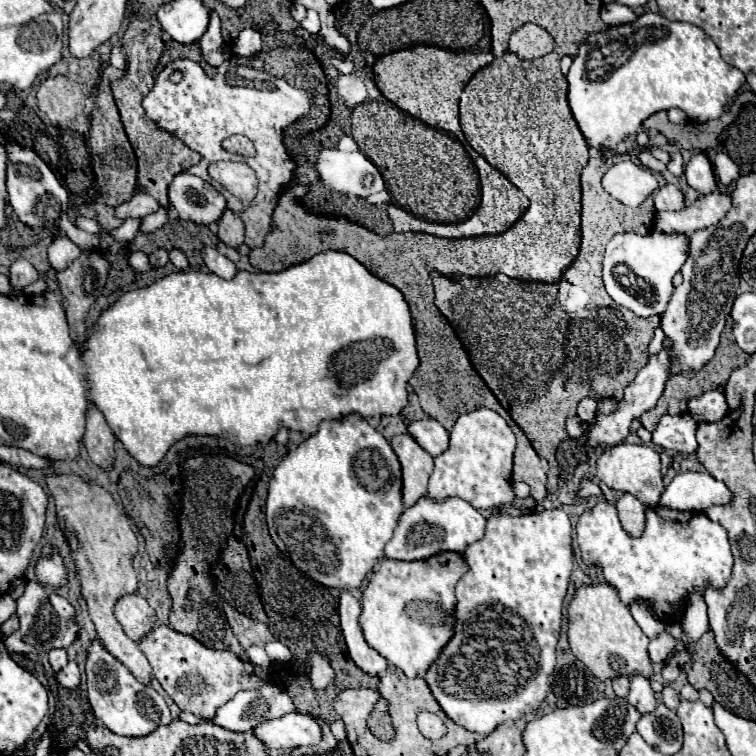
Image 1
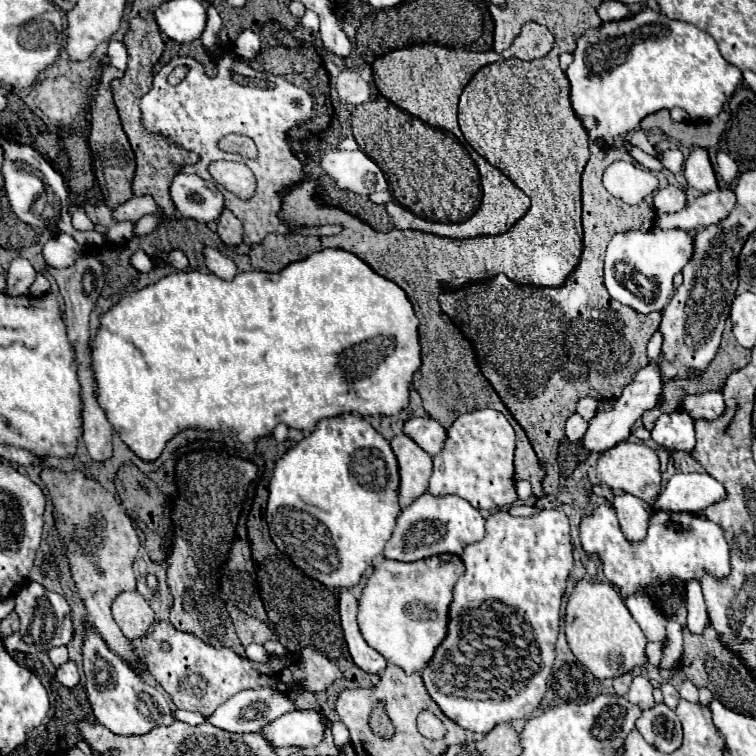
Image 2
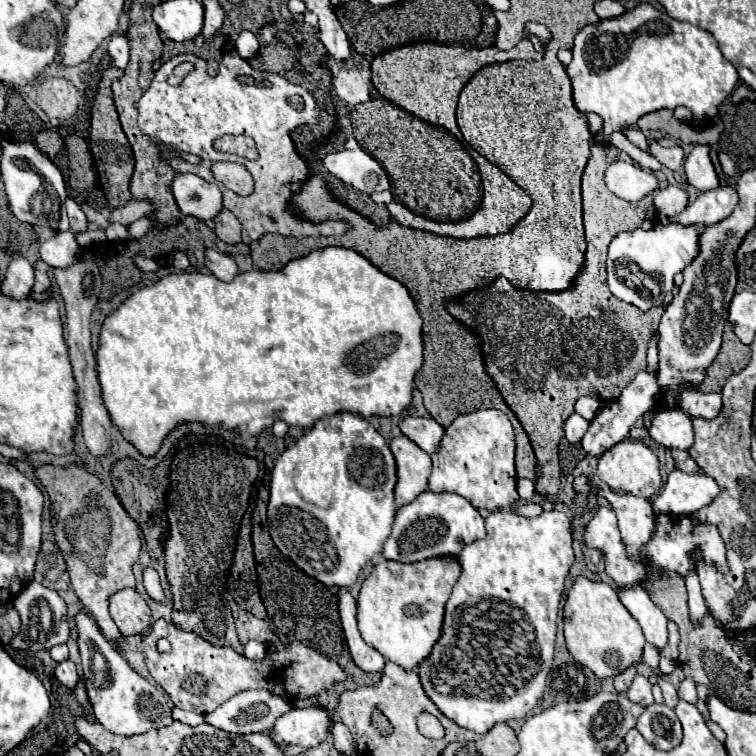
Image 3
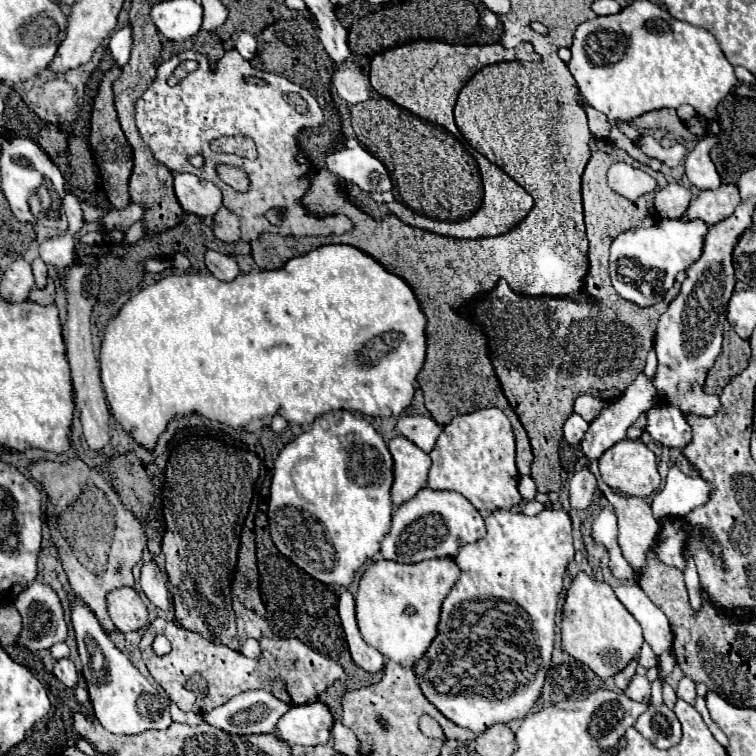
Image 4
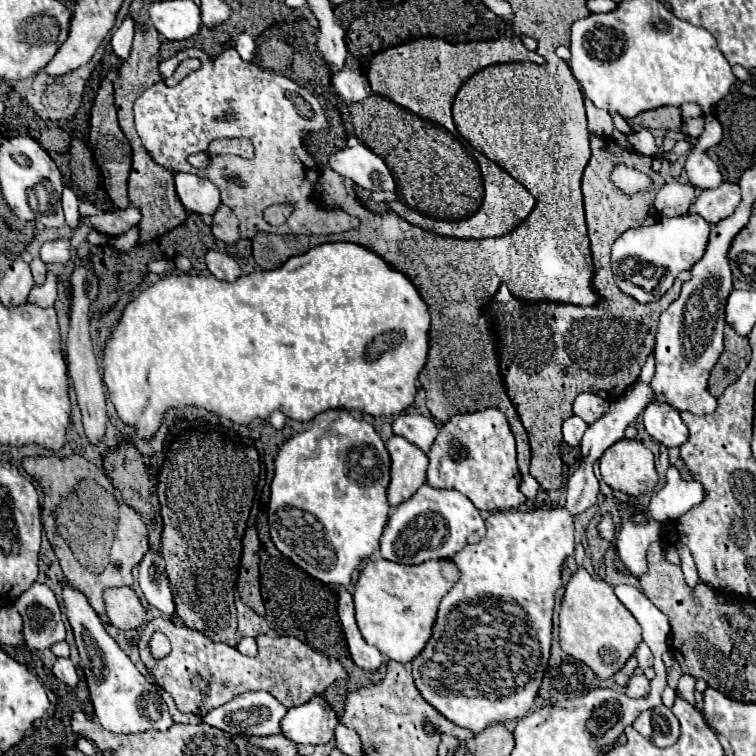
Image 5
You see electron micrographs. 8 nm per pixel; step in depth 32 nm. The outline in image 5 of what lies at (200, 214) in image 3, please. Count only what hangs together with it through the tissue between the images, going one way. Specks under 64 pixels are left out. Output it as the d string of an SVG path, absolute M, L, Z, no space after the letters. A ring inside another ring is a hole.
M176 174L174 184L180 202L190 212L196 212L200 216L212 216L220 206L220 192L210 180L198 178L194 174Z

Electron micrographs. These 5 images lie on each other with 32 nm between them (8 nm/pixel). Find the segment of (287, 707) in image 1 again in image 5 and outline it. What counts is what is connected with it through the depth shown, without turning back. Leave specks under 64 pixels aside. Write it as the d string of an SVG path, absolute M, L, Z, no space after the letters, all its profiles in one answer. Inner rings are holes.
M258 690L258 692L246 692L240 694L236 698L232 698L228 704L214 708L212 712L208 712L202 722L220 728L224 732L230 734L244 734L244 736L270 736L270 734L278 734L280 732L280 720L284 718L284 714L288 712L288 708L284 708L284 704L280 704L270 692Z

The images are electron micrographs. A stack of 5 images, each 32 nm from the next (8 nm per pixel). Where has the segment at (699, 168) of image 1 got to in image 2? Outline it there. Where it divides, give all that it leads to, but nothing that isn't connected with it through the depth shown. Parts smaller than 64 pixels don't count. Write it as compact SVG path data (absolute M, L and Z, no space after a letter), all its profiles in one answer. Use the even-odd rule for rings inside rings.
M694 148L694 152L690 154L690 158L684 164L684 176L692 188L696 188L704 194L718 188L716 172L714 172L708 152L704 148Z

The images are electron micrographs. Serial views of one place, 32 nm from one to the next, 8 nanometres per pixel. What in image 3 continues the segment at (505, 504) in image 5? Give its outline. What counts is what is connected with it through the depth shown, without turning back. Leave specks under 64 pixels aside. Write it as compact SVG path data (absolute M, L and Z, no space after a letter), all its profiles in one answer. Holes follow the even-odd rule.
M474 410L458 416L442 438L442 446L432 454L432 492L454 492L466 498L478 510L512 508L518 502L514 470L514 430L500 410Z

